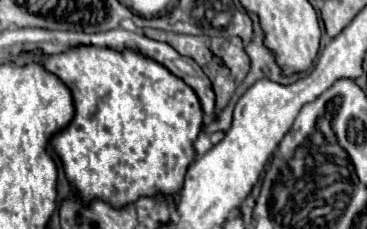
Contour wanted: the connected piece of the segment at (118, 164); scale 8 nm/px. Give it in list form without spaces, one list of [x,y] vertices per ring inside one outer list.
[[[78,46],[76,50],[68,50],[64,54],[54,54],[54,56],[40,56],[40,54],[22,54],[20,56],[20,62],[40,62],[48,72],[56,74],[70,90],[72,90],[72,96],[74,96],[74,106],[76,106],[76,116],[74,120],[62,130],[58,132],[54,138],[52,138],[52,148],[58,152],[62,164],[64,164],[64,170],[66,170],[66,176],[68,180],[76,186],[80,198],[84,198],[86,202],[90,202],[92,198],[100,198],[104,202],[110,202],[112,206],[124,206],[128,202],[134,202],[138,196],[152,196],[156,194],[158,190],[164,192],[164,194],[178,194],[180,190],[180,182],[184,180],[184,174],[186,174],[186,168],[188,164],[192,162],[192,156],[194,156],[194,140],[198,138],[198,134],[202,132],[202,108],[200,108],[200,102],[198,102],[198,96],[194,94],[194,90],[190,86],[186,86],[180,78],[176,78],[174,74],[170,74],[162,64],[150,60],[150,58],[144,58],[140,56],[138,52],[132,52],[132,50],[122,50],[122,52],[116,52],[116,50],[110,50],[110,48],[96,48],[96,46]]]

